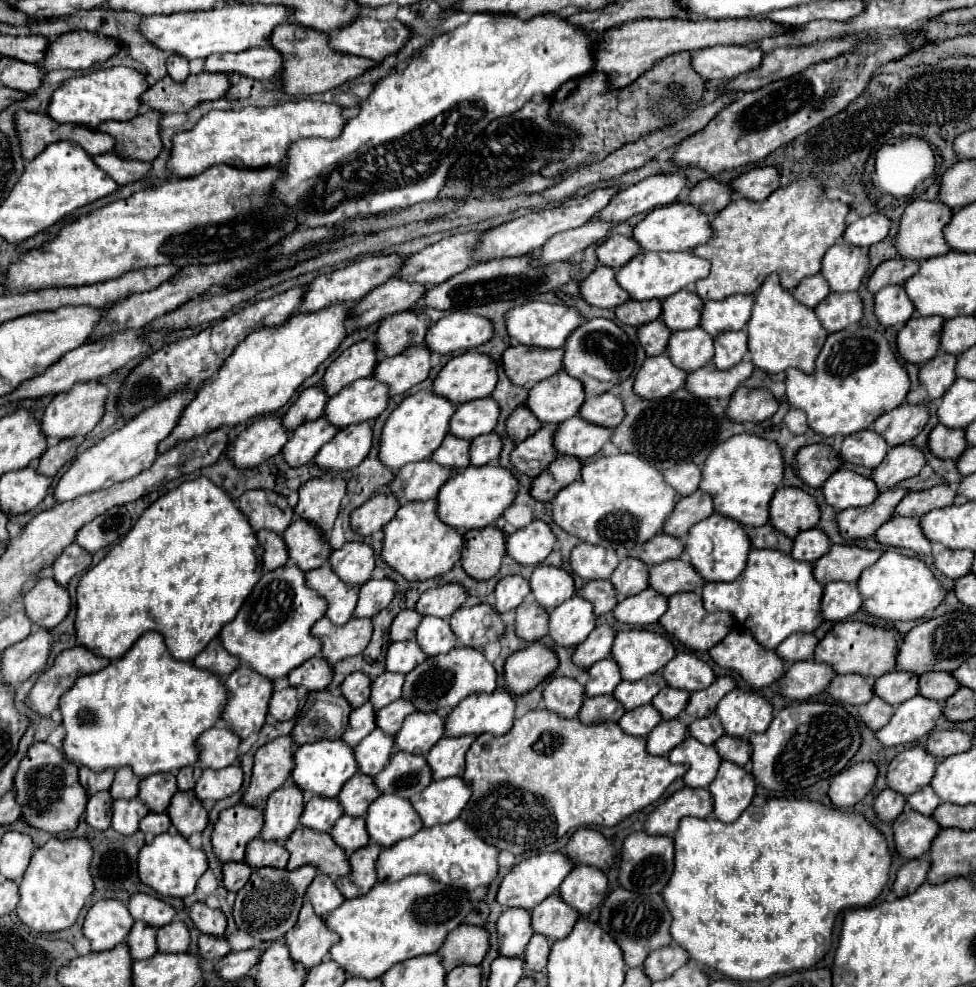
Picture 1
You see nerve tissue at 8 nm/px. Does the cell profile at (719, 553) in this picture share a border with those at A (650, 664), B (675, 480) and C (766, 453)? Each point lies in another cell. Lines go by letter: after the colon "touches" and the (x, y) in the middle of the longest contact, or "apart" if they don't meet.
A: apart
B: apart
C: touches (731, 519)

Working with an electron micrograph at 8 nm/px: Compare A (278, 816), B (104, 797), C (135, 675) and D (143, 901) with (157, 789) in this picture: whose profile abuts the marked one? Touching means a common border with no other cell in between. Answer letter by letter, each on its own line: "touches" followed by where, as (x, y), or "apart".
A: apart
B: apart
C: touches (157, 772)
D: apart

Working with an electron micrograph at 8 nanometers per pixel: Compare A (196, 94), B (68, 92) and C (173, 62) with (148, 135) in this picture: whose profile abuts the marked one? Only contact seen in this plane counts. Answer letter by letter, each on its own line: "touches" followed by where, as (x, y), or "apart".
A: touches (155, 108)
B: touches (120, 120)
C: apart

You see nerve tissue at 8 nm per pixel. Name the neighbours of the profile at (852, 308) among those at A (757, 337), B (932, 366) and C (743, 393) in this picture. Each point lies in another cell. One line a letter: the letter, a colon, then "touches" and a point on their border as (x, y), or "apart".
A: touches (819, 321)
B: apart
C: apart

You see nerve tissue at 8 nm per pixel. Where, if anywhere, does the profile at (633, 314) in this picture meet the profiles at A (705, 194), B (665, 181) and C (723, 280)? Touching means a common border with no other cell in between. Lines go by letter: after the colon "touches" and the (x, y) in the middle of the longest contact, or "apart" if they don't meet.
A: apart
B: apart
C: apart

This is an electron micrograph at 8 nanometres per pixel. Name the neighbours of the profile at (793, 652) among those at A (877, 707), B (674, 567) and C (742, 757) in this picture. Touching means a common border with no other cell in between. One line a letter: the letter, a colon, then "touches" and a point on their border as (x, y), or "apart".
A: apart
B: apart
C: apart

